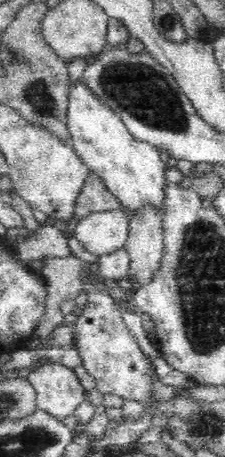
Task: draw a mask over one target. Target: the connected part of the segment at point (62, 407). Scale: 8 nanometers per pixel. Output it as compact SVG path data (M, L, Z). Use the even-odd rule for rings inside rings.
M40 361L35 365L35 369L29 373L28 382L33 385L33 389L37 394L37 407L51 414L60 422L67 416L74 415L75 410L87 399L87 393L77 379L73 369L59 363Z

